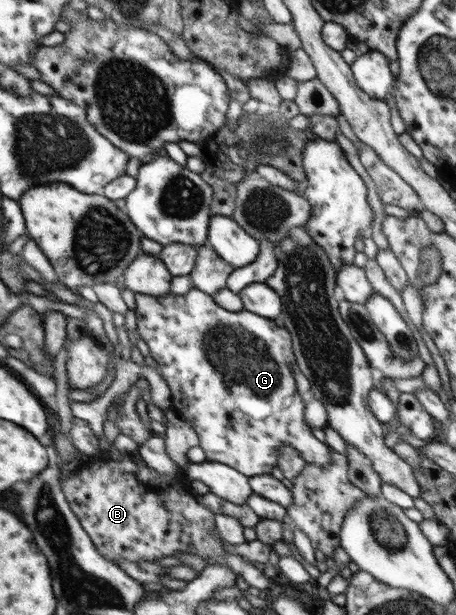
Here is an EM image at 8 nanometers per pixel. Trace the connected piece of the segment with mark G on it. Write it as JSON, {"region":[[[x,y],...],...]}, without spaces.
{"region":[[[195,287],[191,288],[185,295],[153,297],[149,294],[134,292],[134,296],[136,299],[134,311],[136,312],[137,318],[135,332],[147,343],[150,349],[150,356],[157,361],[158,372],[170,387],[172,411],[188,419],[195,433],[199,436],[199,446],[203,449],[207,460],[227,464],[229,467],[234,467],[247,477],[271,474],[271,469],[278,465],[277,449],[281,444],[290,445],[297,451],[300,451],[301,457],[306,463],[311,462],[312,464],[322,466],[330,460],[330,451],[328,450],[327,444],[313,436],[310,427],[305,421],[306,400],[299,395],[297,387],[295,386],[295,377],[293,376],[292,367],[294,367],[294,365],[297,366],[298,363],[293,351],[291,334],[287,331],[287,328],[277,326],[274,320],[247,310],[238,312],[227,311],[227,309],[219,307],[212,296]]]}

